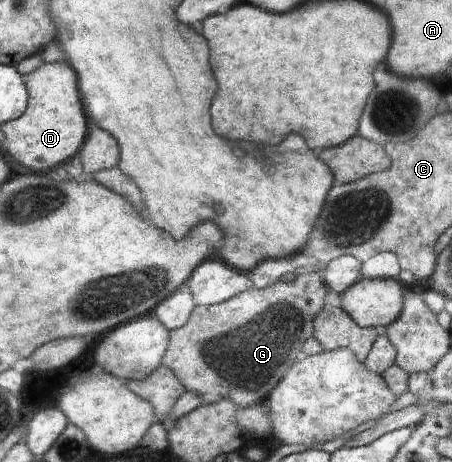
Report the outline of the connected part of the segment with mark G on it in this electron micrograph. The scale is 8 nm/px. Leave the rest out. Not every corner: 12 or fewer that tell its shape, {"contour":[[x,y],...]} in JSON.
{"contour":[[324,270],[197,305],[164,366],[201,404],[267,401],[307,357]]}

